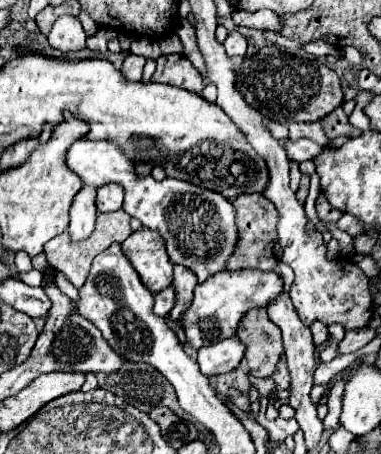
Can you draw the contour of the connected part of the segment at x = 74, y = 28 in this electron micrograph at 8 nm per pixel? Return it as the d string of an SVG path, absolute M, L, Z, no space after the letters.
M61 16L51 32L49 32L49 44L51 48L63 52L63 54L69 54L69 52L77 52L77 50L83 50L85 48L85 32L83 32L83 26L77 18L73 16Z

